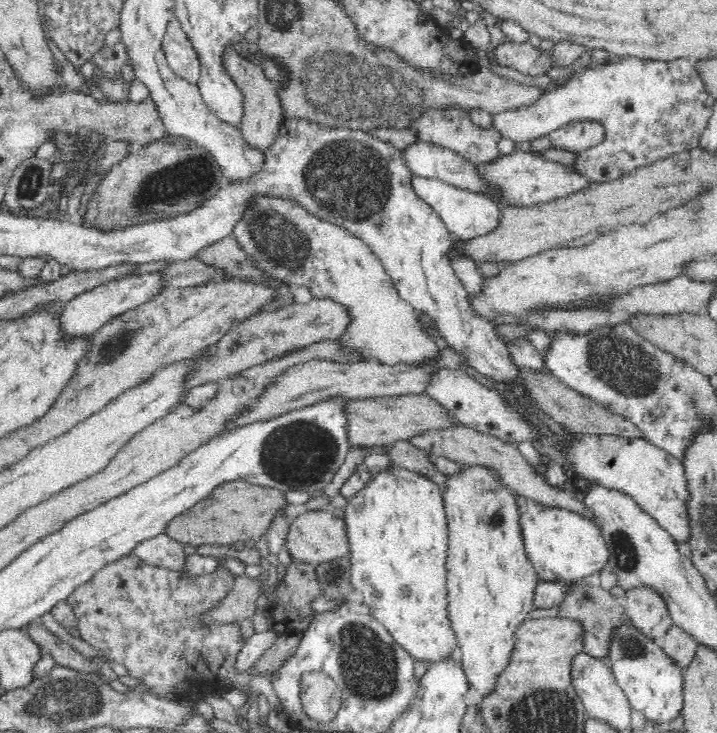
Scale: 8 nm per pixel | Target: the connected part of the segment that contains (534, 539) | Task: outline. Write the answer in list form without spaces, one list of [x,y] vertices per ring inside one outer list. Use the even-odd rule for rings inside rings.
[[[518,496],[518,501],[521,502],[526,551],[539,577],[565,584],[607,575],[610,551],[600,527],[596,526],[592,518],[566,507],[544,505],[524,496]]]

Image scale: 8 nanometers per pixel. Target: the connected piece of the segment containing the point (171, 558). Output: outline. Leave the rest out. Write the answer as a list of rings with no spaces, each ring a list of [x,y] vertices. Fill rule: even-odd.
[[[163,532],[137,542],[130,550],[130,556],[146,565],[169,570],[182,570],[184,564],[183,545]]]

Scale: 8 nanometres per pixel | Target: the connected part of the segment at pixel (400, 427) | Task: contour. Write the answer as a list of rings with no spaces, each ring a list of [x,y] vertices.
[[[398,395],[343,401],[341,411],[345,418],[347,441],[350,447],[378,447],[396,440],[410,439],[419,432],[446,425],[452,417],[441,406],[425,395]]]

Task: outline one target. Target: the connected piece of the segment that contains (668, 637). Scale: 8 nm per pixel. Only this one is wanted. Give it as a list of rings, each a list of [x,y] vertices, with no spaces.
[[[673,623],[666,630],[666,634],[660,638],[659,643],[664,652],[669,654],[670,657],[674,658],[684,668],[694,656],[698,642],[696,642],[692,634],[689,634],[684,628]]]

